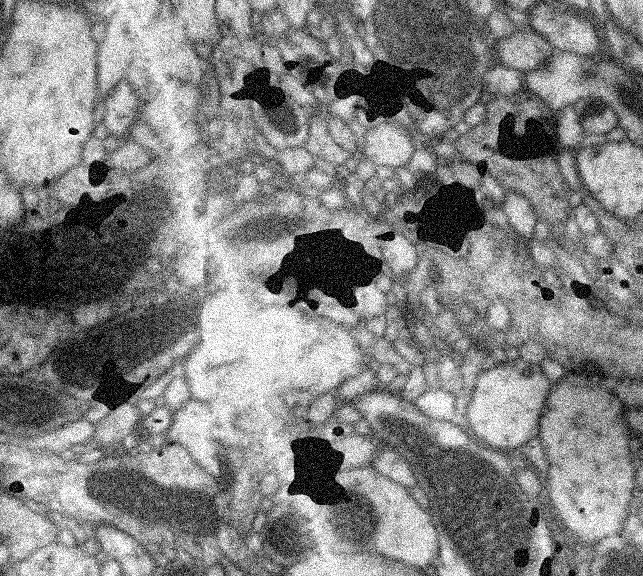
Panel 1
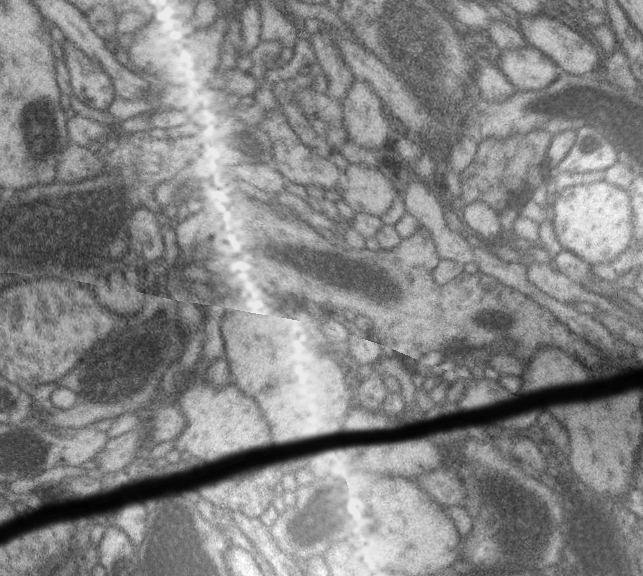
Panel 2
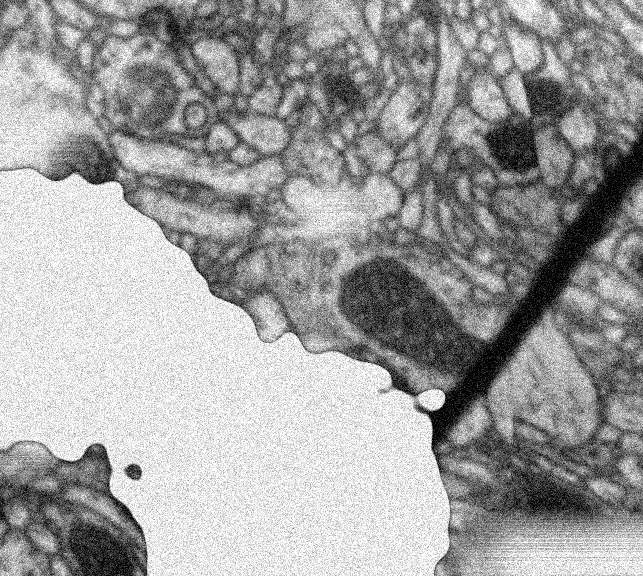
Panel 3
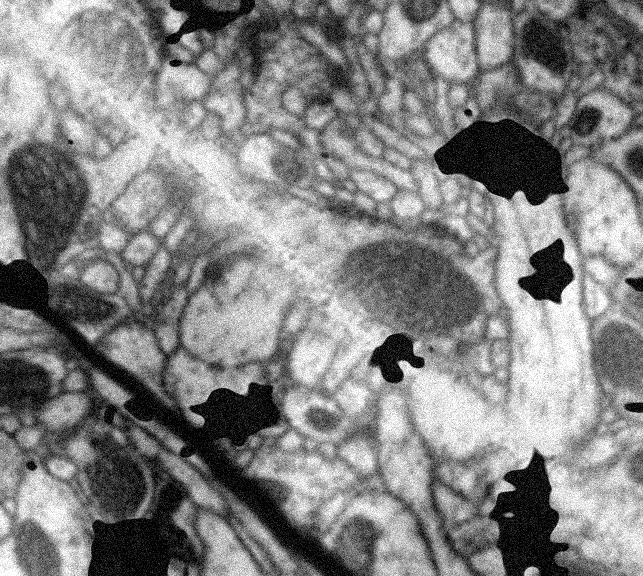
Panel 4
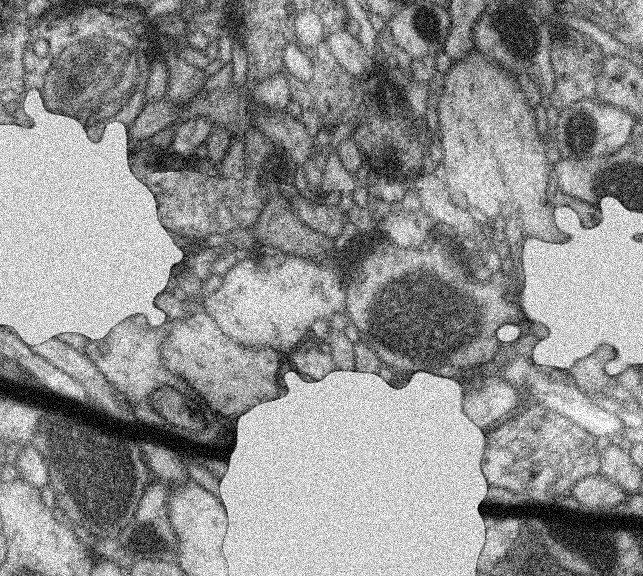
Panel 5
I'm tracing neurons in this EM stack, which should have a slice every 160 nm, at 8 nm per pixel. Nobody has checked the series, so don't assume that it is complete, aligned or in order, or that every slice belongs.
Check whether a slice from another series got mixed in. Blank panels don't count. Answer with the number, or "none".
none

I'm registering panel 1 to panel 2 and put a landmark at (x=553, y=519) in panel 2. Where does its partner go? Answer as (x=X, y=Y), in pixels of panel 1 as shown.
(x=521, y=526)

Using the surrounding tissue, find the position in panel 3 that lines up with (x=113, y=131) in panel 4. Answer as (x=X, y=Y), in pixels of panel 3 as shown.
(x=136, y=143)

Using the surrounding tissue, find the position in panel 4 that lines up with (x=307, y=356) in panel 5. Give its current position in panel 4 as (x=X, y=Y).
(x=283, y=357)

